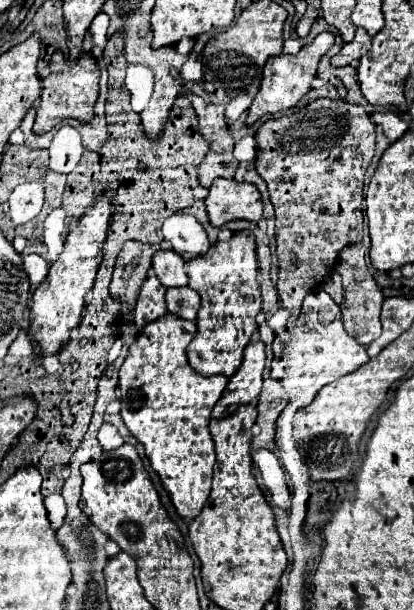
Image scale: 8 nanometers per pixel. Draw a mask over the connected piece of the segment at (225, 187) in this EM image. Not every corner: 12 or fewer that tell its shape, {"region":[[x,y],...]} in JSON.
{"region":[[214,179],[206,213],[214,227],[234,219],[258,223],[256,185]]}

